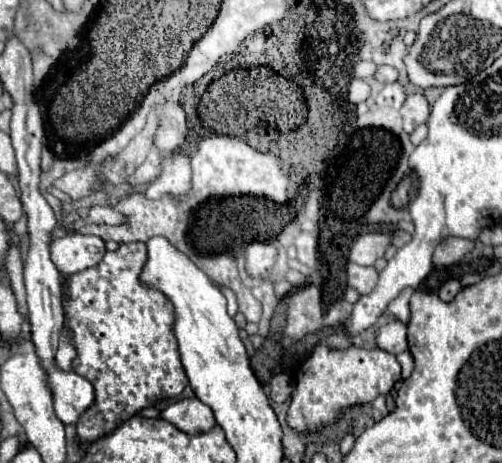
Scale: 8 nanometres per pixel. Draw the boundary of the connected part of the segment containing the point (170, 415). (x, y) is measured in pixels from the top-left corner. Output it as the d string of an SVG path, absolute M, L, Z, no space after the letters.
M198 397L180 399L176 403L170 403L160 413L160 417L164 421L172 423L174 427L178 427L180 431L188 433L188 435L210 431L216 425L216 419L212 415L212 409L208 405L204 405Z

